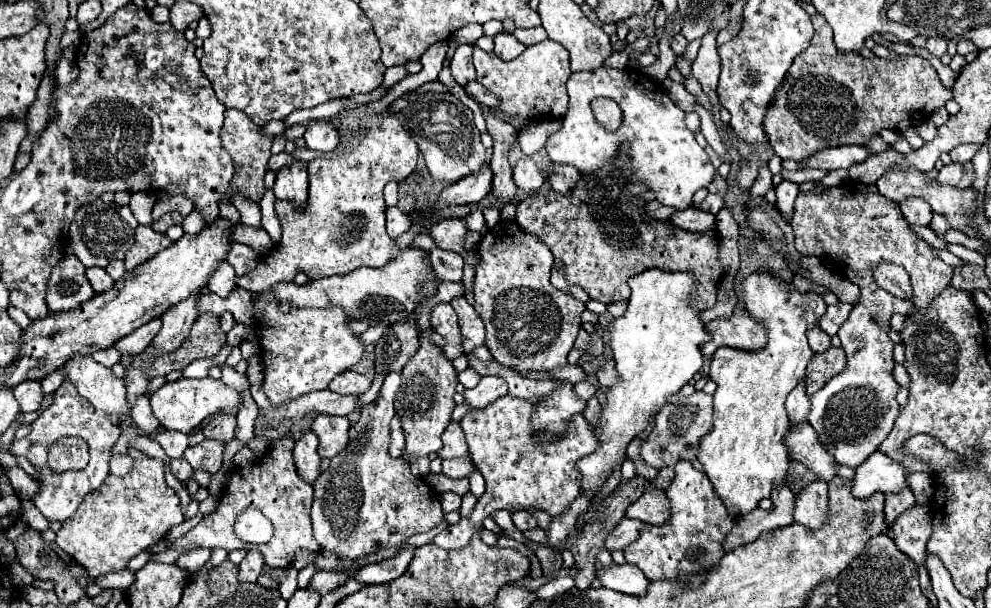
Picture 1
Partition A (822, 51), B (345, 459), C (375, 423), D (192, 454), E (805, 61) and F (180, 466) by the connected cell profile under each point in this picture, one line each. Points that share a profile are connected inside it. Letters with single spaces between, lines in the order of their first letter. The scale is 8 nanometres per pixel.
A E
B C
D
F

